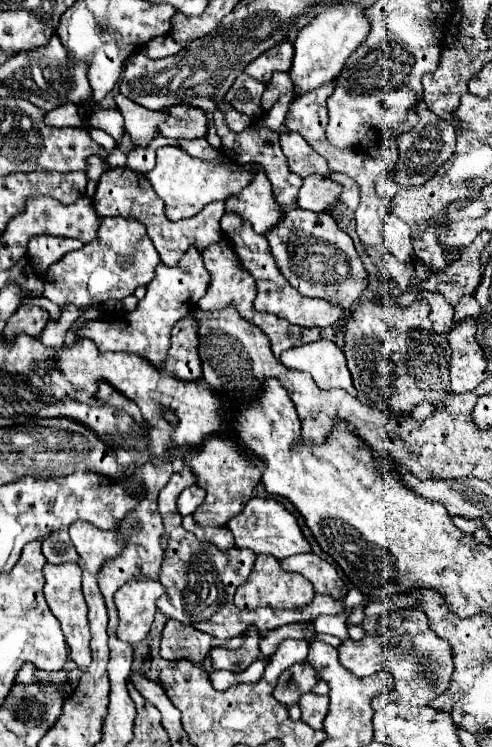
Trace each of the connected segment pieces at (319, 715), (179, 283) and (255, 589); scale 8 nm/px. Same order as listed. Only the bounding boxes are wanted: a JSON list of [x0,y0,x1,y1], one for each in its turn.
[[301,693,329,729],[75,247,211,367],[235,555,315,609]]

